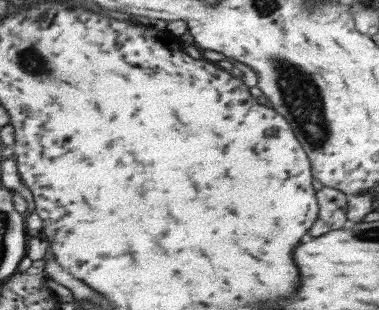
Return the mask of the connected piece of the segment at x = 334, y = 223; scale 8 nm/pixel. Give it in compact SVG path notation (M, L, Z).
M325 186L317 192L321 207L318 226L314 226L314 238L324 236L326 232L340 230L344 224L349 224L349 195L336 188Z

